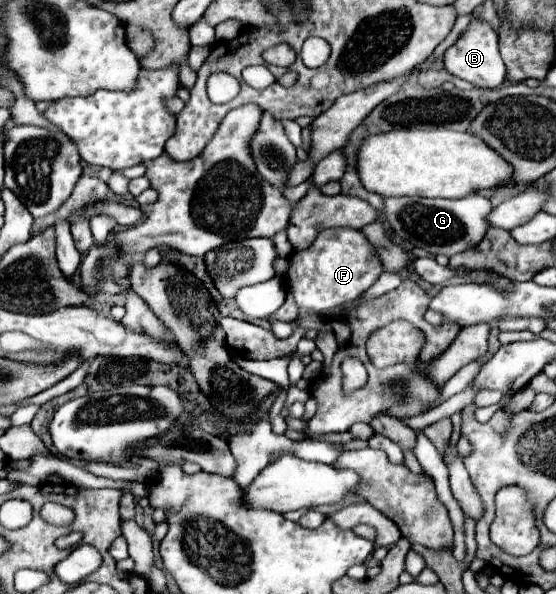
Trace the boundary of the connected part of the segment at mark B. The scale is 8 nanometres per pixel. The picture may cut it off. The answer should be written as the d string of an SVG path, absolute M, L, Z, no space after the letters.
M473 16L467 32L447 50L445 54L445 68L457 78L463 78L479 88L499 88L507 78L507 68L499 54L499 38L497 32L491 28L489 22Z

